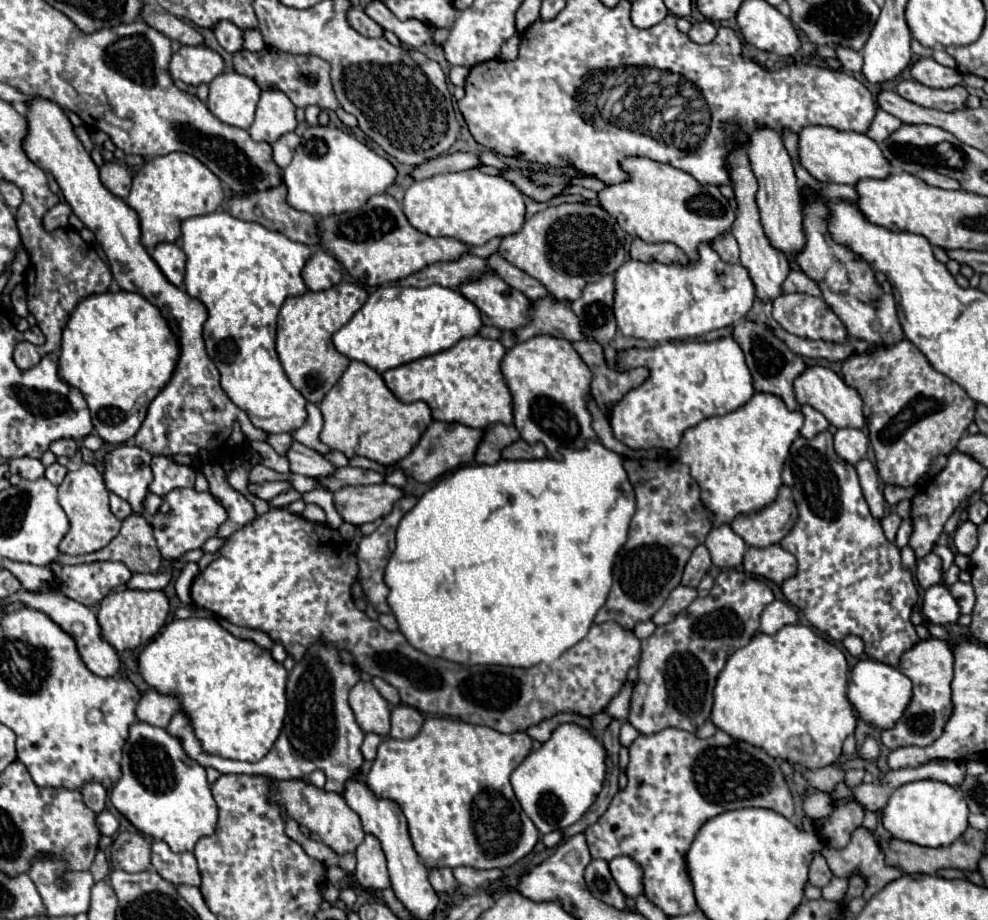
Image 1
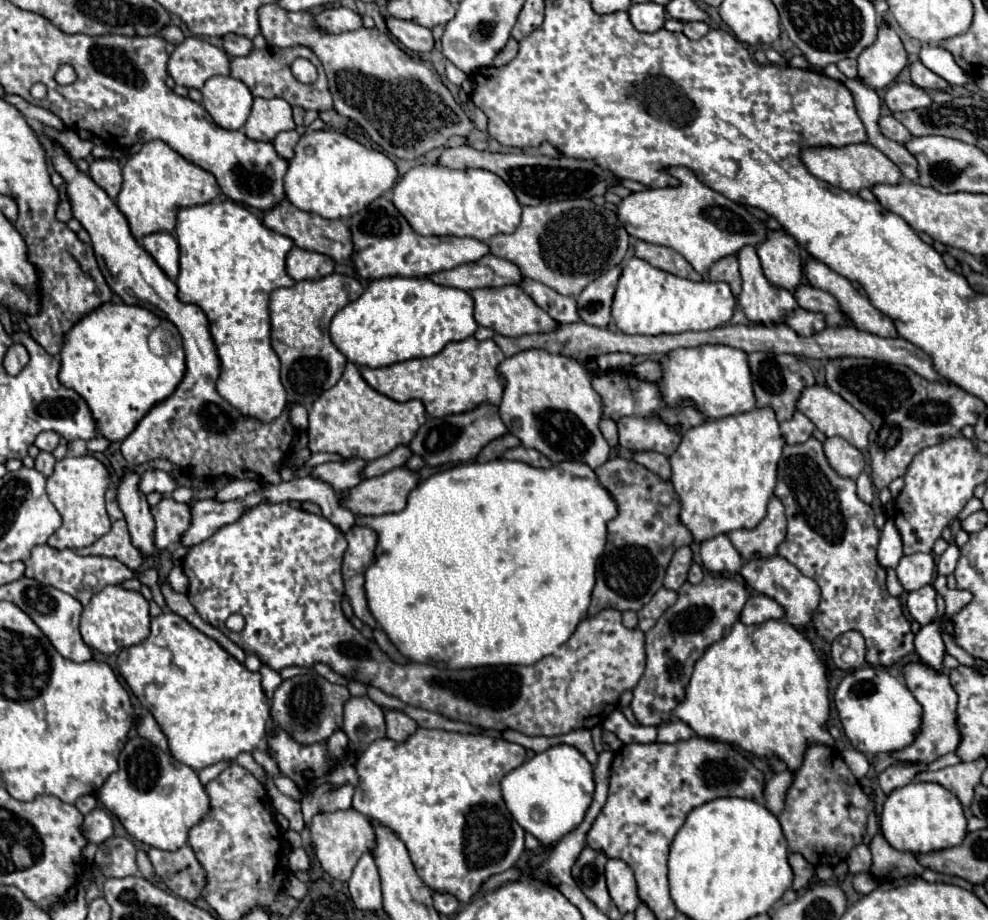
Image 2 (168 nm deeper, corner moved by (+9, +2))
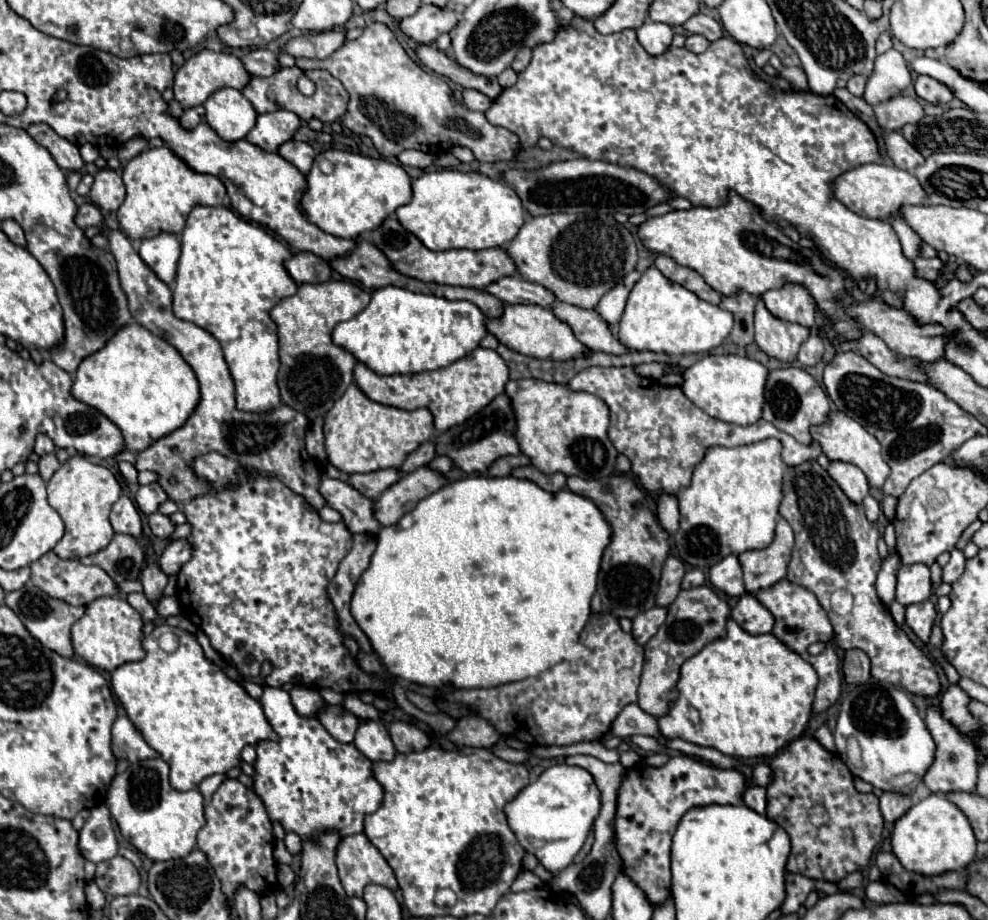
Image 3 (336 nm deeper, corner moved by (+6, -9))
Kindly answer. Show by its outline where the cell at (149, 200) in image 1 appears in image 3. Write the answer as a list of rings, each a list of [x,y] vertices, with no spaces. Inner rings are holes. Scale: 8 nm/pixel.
[[[167,146],[143,150],[131,158],[123,170],[123,184],[127,188],[127,198],[117,210],[117,220],[131,240],[145,240],[159,232],[181,234],[195,206],[221,206],[225,198],[225,186],[217,176],[193,172]]]

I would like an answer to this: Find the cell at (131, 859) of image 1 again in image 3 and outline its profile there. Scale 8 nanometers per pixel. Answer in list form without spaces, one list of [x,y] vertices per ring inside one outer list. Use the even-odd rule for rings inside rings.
[[[117,854],[111,860],[97,864],[95,882],[101,888],[101,892],[109,896],[125,896],[137,892],[141,878],[139,870],[127,858]]]

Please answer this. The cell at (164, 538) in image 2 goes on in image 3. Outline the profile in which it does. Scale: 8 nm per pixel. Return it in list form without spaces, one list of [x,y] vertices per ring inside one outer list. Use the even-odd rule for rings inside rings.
[[[153,512],[149,516],[149,526],[151,526],[151,532],[165,542],[169,542],[171,534],[175,532],[175,524],[171,522],[171,518],[165,514],[159,514],[159,512]]]

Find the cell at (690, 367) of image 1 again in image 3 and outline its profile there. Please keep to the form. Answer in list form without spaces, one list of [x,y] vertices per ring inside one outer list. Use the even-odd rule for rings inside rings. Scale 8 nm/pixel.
[[[705,356],[687,370],[683,370],[683,394],[709,416],[747,426],[761,418],[763,390],[765,390],[767,368],[757,360],[745,356]]]

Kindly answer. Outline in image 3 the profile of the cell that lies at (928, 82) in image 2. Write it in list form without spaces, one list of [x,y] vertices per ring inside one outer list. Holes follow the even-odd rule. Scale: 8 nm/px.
[[[917,76],[915,92],[919,98],[923,98],[929,104],[945,104],[945,102],[953,100],[951,90],[931,76]]]

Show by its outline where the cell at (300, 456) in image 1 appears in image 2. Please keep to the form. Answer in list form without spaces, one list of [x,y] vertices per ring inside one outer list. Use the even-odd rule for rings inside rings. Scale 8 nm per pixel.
[[[344,459],[338,463],[324,463],[314,467],[314,477],[324,477],[336,491],[346,491],[362,481],[362,471],[366,467],[364,459]]]

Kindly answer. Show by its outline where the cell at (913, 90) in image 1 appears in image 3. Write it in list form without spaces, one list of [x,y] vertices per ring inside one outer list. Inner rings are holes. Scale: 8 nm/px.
[[[895,96],[873,106],[873,110],[879,126],[885,130],[901,130],[905,124],[917,124],[925,116],[923,106],[909,96]]]

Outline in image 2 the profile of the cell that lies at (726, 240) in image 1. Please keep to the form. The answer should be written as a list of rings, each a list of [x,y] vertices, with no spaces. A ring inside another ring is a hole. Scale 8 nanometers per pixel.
[[[728,257],[728,261],[716,261],[716,265],[712,265],[712,269],[708,273],[708,279],[728,283],[734,297],[738,297],[742,291],[742,279],[740,279],[736,257]]]

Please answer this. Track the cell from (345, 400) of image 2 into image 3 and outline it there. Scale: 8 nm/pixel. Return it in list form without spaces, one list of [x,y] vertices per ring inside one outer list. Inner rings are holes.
[[[351,384],[347,392],[333,404],[331,412],[325,414],[325,452],[329,464],[339,468],[343,474],[373,472],[383,468],[399,468],[409,452],[419,444],[435,436],[433,414],[427,408],[413,412],[399,410],[369,400],[357,384]]]

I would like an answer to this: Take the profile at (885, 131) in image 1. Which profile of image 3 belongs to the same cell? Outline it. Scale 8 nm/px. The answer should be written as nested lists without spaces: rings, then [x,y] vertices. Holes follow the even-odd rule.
[[[887,132],[885,134],[885,148],[887,148],[887,156],[891,158],[891,162],[907,172],[913,172],[915,166],[923,164],[923,156],[905,140],[905,136],[901,132]]]

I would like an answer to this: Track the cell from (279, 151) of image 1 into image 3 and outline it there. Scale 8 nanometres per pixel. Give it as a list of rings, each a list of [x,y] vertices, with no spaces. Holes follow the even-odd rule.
[[[289,140],[279,148],[279,154],[291,162],[293,166],[297,166],[299,172],[307,174],[311,168],[311,162],[315,158],[315,150],[307,144],[307,142],[297,142],[297,140]]]

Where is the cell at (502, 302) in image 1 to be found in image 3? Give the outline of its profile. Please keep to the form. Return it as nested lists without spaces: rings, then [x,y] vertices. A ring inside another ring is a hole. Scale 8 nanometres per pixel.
[[[505,304],[503,316],[499,320],[487,318],[487,332],[493,334],[503,346],[531,356],[531,358],[551,358],[551,360],[569,360],[587,350],[571,332],[571,328],[557,320],[549,308],[539,308],[537,304]]]

